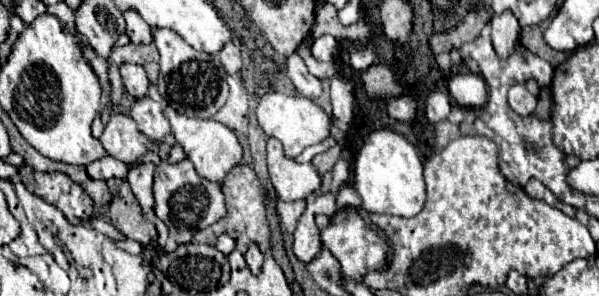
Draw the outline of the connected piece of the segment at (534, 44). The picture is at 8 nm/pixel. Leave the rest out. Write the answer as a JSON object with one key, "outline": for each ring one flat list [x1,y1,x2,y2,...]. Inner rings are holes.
{"outline":[[540,22,538,26,526,26,520,30,520,42,534,54,538,54,540,58,548,60,554,68,558,64,562,64,568,57,569,53,554,52,550,46,546,46,546,42,542,40,542,32,546,30,546,24]]}

